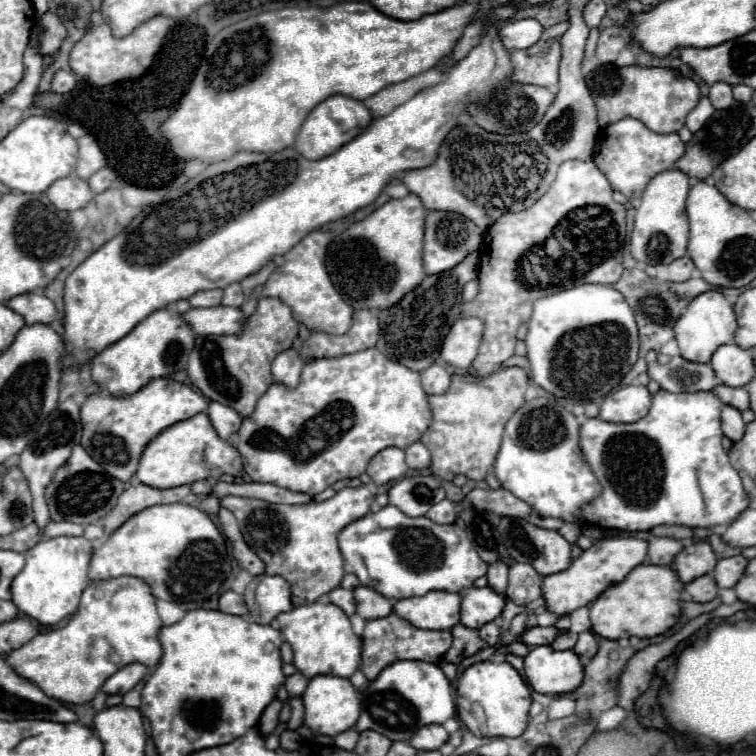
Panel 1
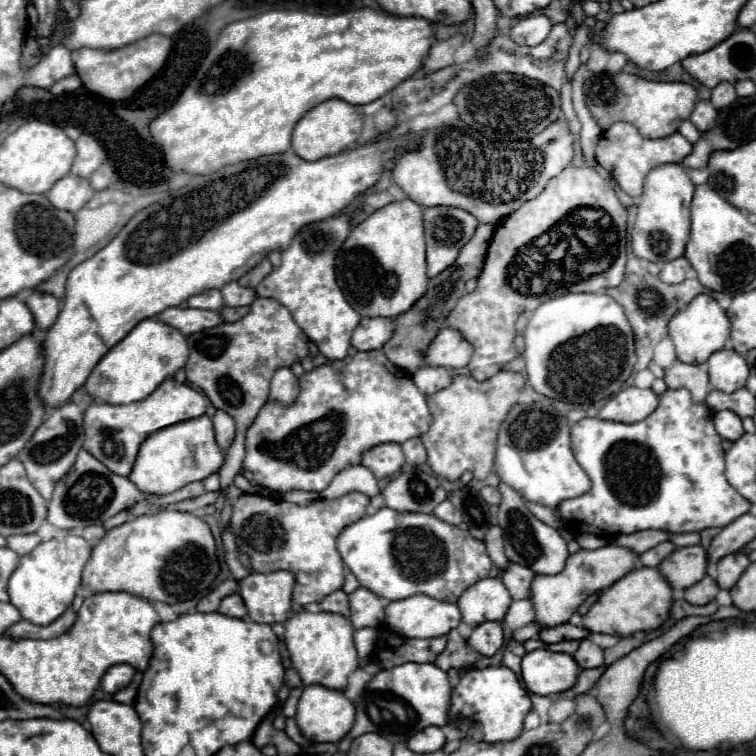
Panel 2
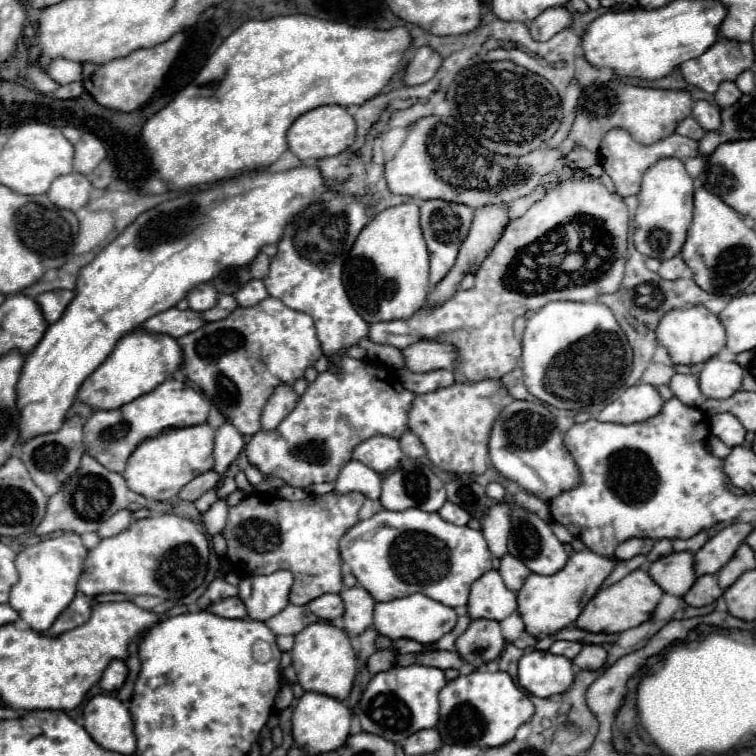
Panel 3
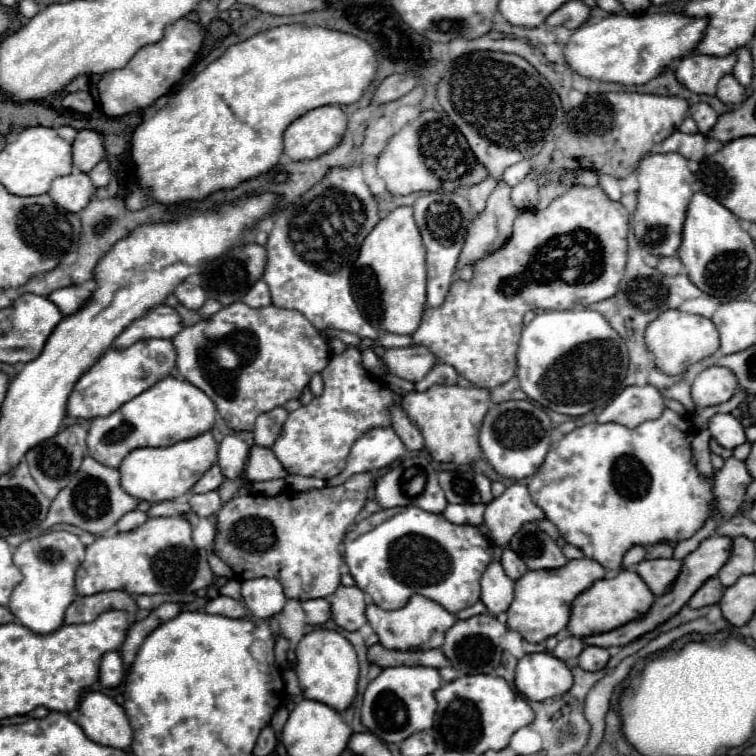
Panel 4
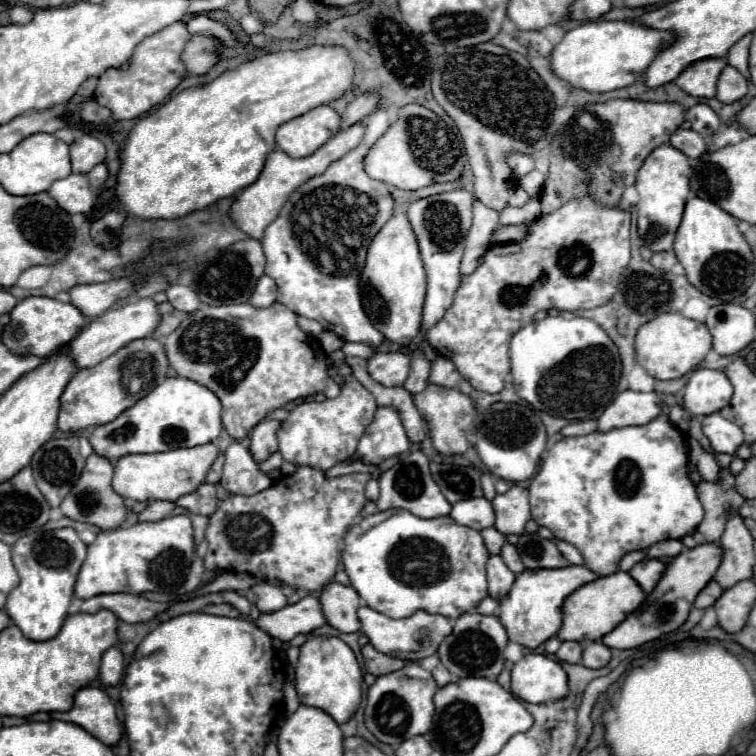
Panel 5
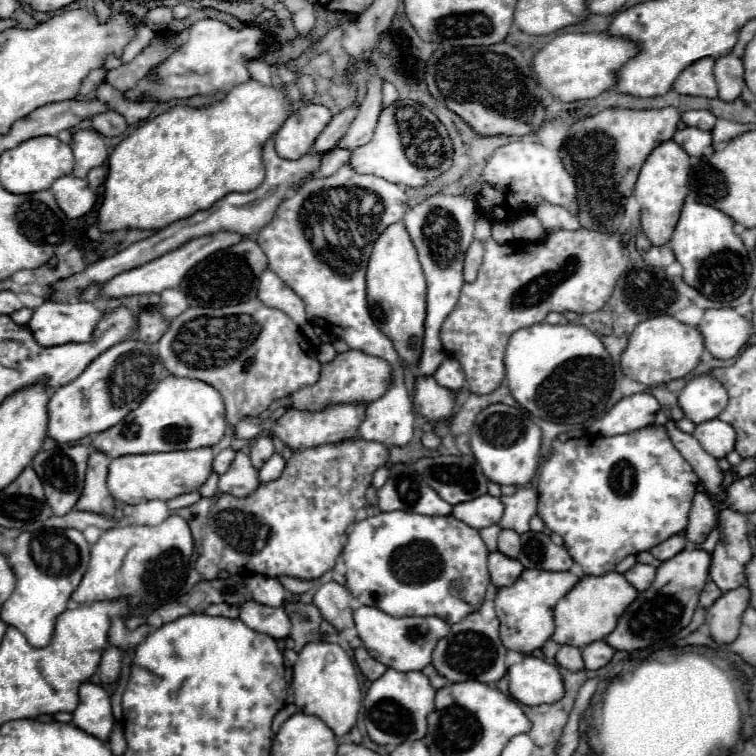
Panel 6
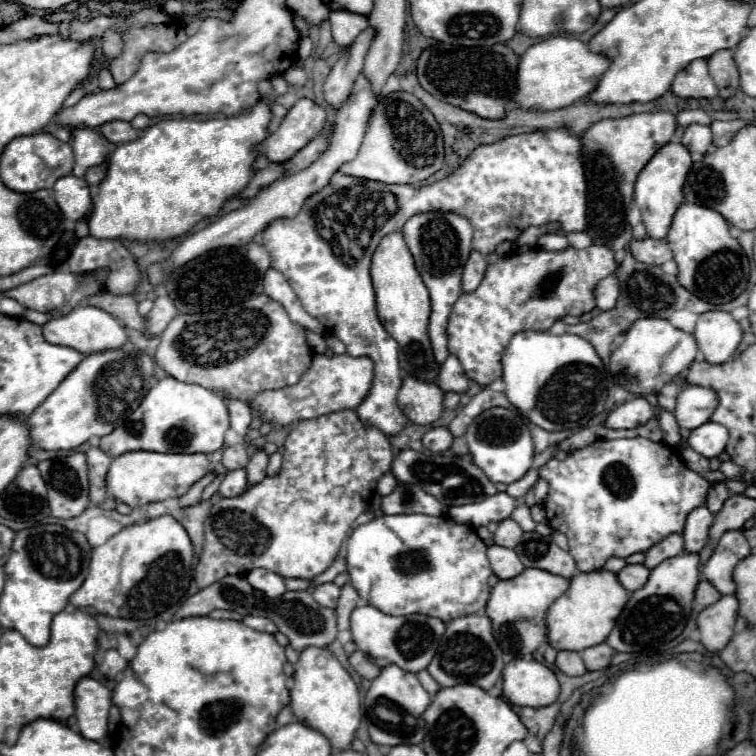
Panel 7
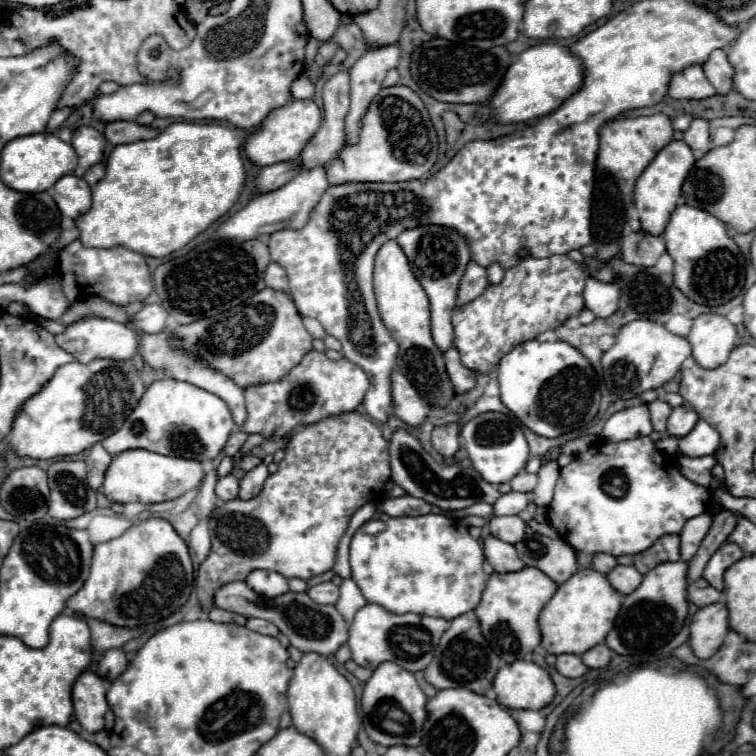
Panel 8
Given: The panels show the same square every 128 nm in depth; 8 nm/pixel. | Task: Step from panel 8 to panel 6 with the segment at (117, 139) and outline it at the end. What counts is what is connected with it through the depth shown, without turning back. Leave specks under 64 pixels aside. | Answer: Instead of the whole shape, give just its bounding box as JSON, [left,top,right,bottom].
[92,110,126,136]

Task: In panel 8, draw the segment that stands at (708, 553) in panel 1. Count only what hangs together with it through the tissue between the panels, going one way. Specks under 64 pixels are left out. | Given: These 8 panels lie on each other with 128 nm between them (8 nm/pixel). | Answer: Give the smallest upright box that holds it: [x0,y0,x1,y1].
[608,566,642,594]

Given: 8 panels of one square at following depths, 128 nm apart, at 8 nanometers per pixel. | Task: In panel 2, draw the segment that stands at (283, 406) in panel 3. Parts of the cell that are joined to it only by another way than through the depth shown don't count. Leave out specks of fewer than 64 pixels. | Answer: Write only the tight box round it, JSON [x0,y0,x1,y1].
[270,368,298,404]

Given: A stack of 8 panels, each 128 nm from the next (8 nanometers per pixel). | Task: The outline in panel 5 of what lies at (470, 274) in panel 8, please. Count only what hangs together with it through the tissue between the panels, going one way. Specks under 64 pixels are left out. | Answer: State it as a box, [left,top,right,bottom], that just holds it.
[460,198,498,274]

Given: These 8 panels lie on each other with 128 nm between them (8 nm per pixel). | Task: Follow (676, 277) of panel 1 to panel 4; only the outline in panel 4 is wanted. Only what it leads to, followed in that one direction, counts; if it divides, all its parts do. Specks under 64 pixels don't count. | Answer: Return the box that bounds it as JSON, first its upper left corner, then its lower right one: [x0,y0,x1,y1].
[656,256,684,276]

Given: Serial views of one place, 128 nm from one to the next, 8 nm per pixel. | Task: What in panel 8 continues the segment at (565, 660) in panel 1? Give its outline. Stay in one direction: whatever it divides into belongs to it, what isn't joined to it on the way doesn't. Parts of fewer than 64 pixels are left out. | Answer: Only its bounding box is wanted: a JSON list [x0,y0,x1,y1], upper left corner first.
[494,660,556,710]

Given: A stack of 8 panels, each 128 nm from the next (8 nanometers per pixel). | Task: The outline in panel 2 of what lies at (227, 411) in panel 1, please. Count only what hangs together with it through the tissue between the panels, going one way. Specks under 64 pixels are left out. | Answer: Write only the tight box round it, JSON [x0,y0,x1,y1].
[212,410,236,450]

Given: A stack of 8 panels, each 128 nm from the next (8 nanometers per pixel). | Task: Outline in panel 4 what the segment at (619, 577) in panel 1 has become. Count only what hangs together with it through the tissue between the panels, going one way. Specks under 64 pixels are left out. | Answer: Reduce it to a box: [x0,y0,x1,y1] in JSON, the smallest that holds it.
[508,558,608,642]

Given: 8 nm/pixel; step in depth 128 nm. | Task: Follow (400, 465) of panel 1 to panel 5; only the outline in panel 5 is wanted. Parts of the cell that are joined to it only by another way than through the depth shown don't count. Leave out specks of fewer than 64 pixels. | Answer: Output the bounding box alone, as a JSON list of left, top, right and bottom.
[354,408,410,466]

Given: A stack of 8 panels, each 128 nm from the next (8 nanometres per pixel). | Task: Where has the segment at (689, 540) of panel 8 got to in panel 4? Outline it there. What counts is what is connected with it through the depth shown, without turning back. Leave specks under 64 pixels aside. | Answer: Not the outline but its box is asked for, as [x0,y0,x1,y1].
[714,456,754,518]

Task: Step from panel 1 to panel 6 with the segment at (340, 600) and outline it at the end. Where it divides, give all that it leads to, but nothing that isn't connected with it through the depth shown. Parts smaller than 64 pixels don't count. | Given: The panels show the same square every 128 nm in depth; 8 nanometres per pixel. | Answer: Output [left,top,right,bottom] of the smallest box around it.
[240,602,290,638]

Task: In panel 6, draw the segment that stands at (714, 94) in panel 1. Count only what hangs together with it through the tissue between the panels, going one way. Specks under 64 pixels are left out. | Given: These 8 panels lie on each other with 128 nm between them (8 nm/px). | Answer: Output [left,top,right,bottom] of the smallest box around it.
[714,52,744,102]

